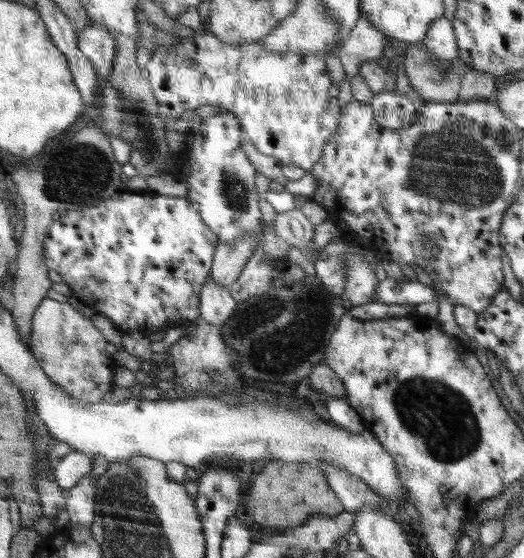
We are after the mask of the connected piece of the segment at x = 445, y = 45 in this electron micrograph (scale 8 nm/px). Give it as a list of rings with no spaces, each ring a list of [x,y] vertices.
[[[437,18],[426,30],[422,43],[440,59],[453,62],[458,56],[458,46],[452,22],[447,18]]]

